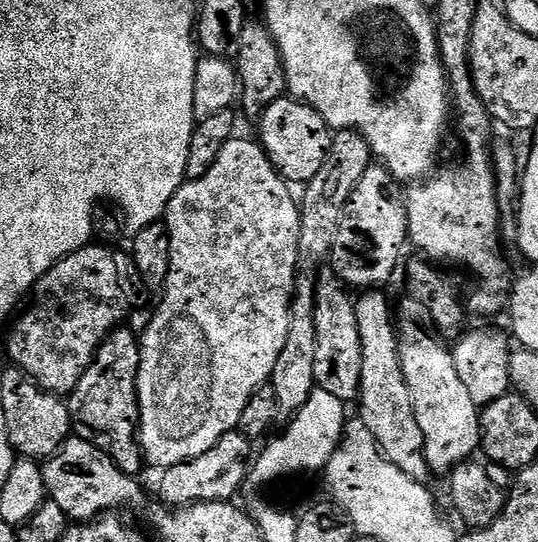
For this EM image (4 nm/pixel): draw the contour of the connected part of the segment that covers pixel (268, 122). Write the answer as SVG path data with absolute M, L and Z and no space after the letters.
M284 95L269 103L262 117L258 118L257 125L257 140L283 180L306 183L317 175L317 171L321 171L321 163L325 163L325 155L329 155L333 131L316 109L295 97Z

